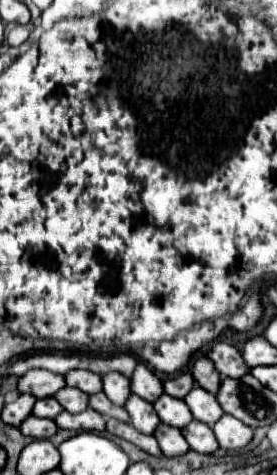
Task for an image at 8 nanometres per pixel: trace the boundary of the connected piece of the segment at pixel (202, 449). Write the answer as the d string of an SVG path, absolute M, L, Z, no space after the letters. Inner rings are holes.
M194 420L190 426L182 428L182 436L190 444L190 448L198 454L214 454L218 450L218 442L214 438L214 432L210 426Z

